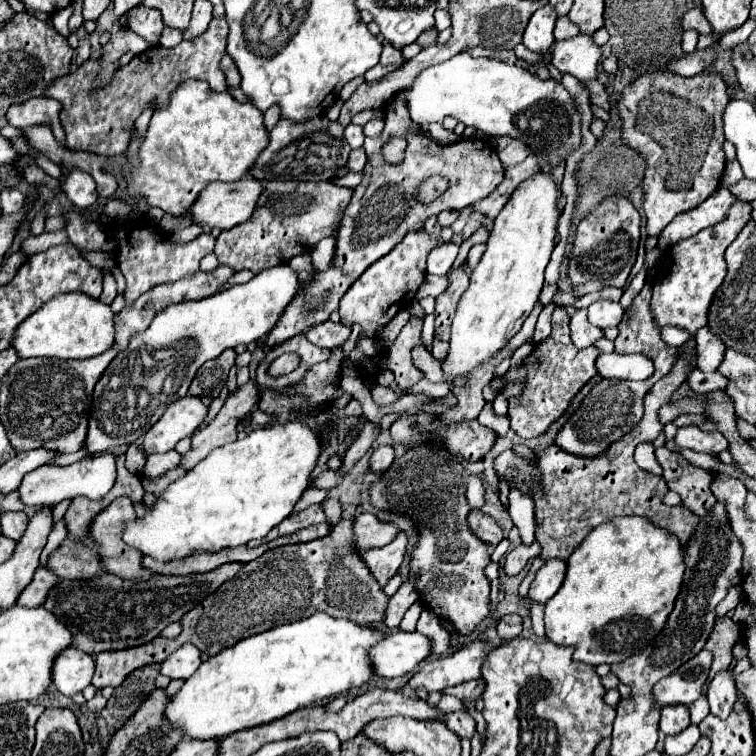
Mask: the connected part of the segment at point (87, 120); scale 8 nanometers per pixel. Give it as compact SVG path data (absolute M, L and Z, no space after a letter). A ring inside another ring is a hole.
M211 18L207 30L197 38L185 40L175 48L151 46L145 52L133 56L133 60L119 68L109 84L101 90L93 90L93 82L97 80L99 66L97 60L87 60L75 72L65 78L57 78L51 88L47 88L45 96L59 101L62 105L61 124L65 128L65 144L75 150L89 150L95 154L119 156L127 152L131 140L131 128L135 120L141 116L145 108L163 110L169 106L171 94L175 88L187 78L205 80L213 90L219 88L221 58L225 56L225 40L227 40L227 18Z

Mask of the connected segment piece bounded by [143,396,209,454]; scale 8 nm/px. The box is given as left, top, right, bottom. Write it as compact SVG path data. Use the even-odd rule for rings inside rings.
M185 396L173 402L159 422L143 436L143 448L147 454L169 452L175 444L187 436L193 436L197 426L205 420L209 406L195 396Z

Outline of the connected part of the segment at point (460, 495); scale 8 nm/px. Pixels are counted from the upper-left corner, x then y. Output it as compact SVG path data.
M417 444L413 450L407 450L405 456L387 470L377 484L371 486L369 498L371 502L381 508L381 510L397 510L403 514L411 514L419 522L419 532L421 540L417 548L413 550L413 560L411 560L411 576L419 574L417 580L417 590L421 596L421 602L429 606L439 618L447 618L463 636L473 634L473 630L491 614L491 582L485 576L485 566L491 562L491 554L495 546L479 542L475 538L465 522L469 514L469 504L465 498L465 468L461 466L459 458L453 458L449 452L445 452L439 446L423 446Z

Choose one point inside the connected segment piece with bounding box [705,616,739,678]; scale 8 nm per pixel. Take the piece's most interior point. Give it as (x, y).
(725, 632)

